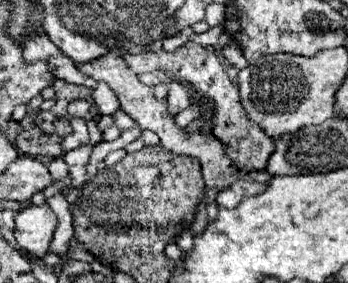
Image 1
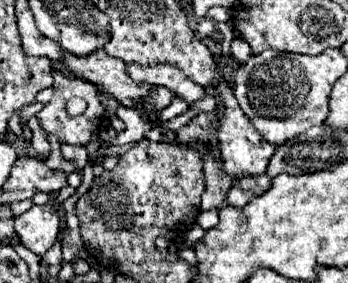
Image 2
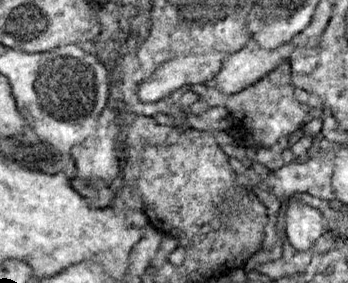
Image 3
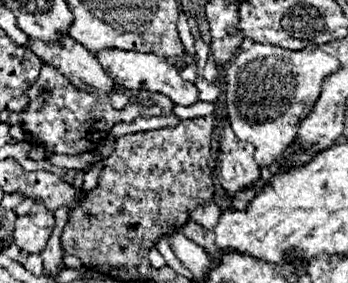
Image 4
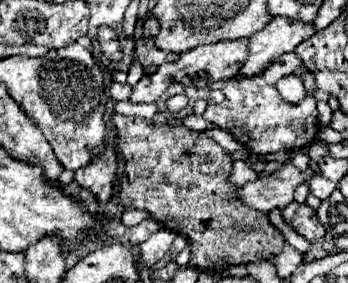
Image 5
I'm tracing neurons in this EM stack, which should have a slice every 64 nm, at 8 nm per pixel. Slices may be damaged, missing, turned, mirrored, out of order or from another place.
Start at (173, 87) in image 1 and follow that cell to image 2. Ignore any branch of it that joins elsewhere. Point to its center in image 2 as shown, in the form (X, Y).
(178, 106)

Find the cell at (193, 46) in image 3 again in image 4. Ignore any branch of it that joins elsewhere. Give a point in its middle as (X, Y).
(116, 9)

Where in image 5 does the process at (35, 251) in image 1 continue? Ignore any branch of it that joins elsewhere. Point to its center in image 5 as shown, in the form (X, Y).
(303, 220)

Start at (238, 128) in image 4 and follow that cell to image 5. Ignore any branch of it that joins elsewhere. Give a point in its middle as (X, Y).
(63, 93)

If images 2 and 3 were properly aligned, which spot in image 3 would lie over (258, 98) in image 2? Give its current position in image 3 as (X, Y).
(85, 97)

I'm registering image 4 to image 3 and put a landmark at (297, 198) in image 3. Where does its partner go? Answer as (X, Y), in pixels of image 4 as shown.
(36, 205)

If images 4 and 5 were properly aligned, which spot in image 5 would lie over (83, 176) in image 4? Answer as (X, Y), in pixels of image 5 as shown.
(253, 172)

